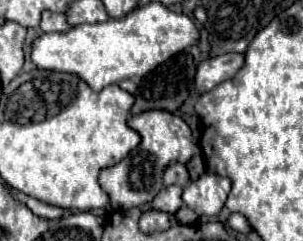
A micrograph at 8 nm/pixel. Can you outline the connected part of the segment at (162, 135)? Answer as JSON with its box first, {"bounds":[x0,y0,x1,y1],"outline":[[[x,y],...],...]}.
{"bounds":[99,110,201,210],"outline":[[[149,110],[131,116],[129,126],[141,134],[141,144],[133,152],[129,152],[125,160],[111,168],[105,168],[99,174],[99,184],[109,194],[113,210],[149,204],[163,188],[163,170],[167,168],[167,164],[171,162],[187,164],[195,154],[201,152],[189,124],[181,116],[175,116],[167,110]]]}

